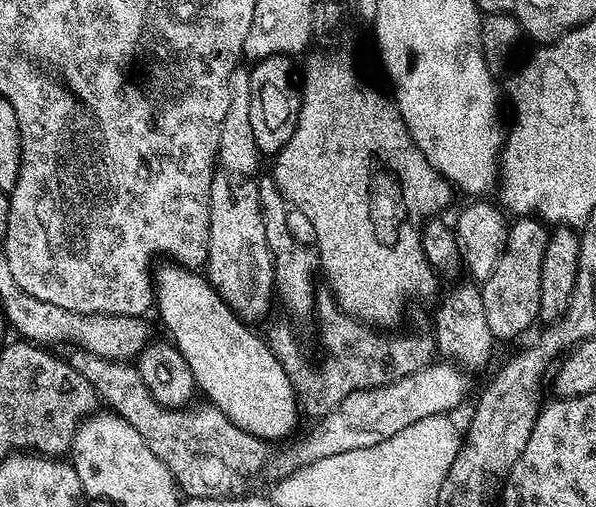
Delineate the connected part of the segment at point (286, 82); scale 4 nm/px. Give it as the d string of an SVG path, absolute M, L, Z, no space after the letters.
M272 56L256 61L249 68L249 81L251 82L251 130L255 133L255 146L259 146L262 157L273 158L278 152L291 142L291 134L295 134L299 122L301 109L301 89L298 77L293 77L294 61L287 56Z

